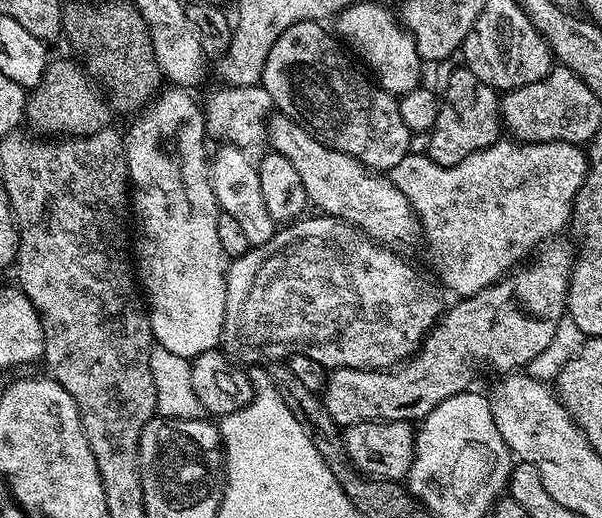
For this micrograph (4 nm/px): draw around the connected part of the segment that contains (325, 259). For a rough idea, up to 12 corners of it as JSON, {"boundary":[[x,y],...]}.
{"boundary":[[315,214],[225,272],[221,350],[393,369],[444,306]]}

